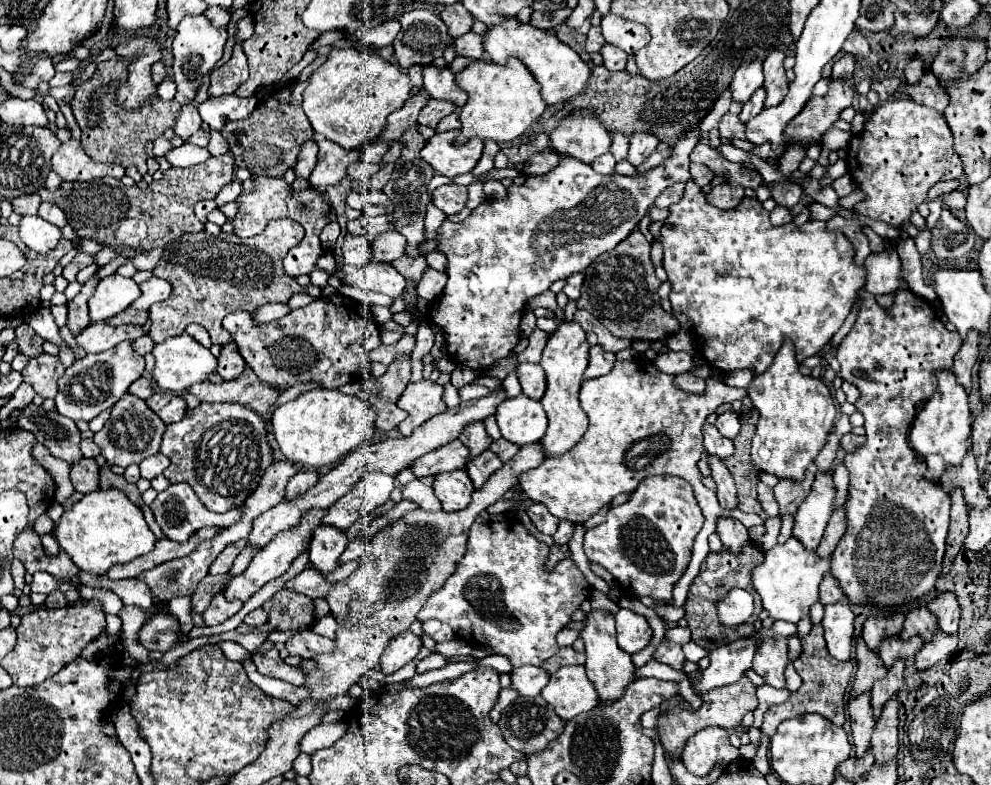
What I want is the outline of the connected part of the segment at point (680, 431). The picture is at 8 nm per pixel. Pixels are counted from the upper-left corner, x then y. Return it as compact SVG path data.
M616 361L614 369L608 375L598 379L584 381L580 389L580 405L588 413L590 423L582 439L574 449L562 457L546 457L542 465L520 475L518 487L530 499L544 503L548 511L572 523L584 523L596 515L604 505L608 505L620 493L634 493L638 483L650 475L678 475L690 481L696 491L700 509L706 517L702 531L696 537L692 561L686 573L674 587L672 607L682 607L688 595L688 587L702 561L708 557L708 535L716 531L718 519L732 517L742 521L746 527L762 525L764 521L758 515L742 513L738 509L724 511L716 499L716 493L702 485L702 473L698 469L698 459L704 453L702 449L702 425L706 417L716 411L722 403L733 403L744 399L748 393L744 388L728 387L722 381L708 379L708 389L704 395L690 395L676 387L676 375L666 375L652 361Z

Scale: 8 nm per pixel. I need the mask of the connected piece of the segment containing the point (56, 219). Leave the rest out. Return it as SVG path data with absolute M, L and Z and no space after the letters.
M42 203L38 215L40 215L42 219L54 223L54 225L60 227L60 229L62 229L64 225L68 225L68 217L66 217L66 213L64 213L58 205L54 205L54 203Z

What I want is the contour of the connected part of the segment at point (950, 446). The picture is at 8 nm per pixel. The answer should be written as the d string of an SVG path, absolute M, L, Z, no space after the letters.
M952 371L938 373L938 391L924 409L916 415L910 429L910 445L924 457L928 471L926 481L940 483L940 477L946 473L948 465L962 465L962 459L970 451L970 431L972 431L972 413L968 409L968 395L958 385Z

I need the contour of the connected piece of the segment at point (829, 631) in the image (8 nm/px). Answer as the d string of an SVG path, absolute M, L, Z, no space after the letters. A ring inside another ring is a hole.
M840 601L824 607L824 639L828 651L838 661L850 661L852 641L854 641L854 613L848 603Z

